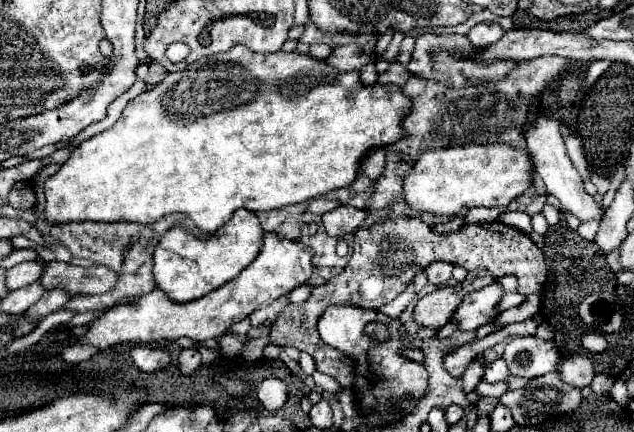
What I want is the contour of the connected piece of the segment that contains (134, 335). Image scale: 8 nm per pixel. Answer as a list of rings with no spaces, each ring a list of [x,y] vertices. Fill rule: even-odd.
[[[265,232],[263,248],[259,256],[233,280],[225,286],[213,290],[213,294],[205,294],[205,298],[197,298],[197,302],[169,302],[161,290],[153,290],[133,304],[115,306],[105,312],[103,318],[89,324],[89,330],[81,344],[91,344],[97,348],[107,348],[115,344],[151,344],[161,338],[177,340],[191,338],[195,342],[205,342],[221,336],[231,324],[241,322],[253,310],[271,304],[275,298],[289,294],[293,288],[309,282],[313,272],[313,248],[301,244],[299,240],[289,240],[279,232]]]

